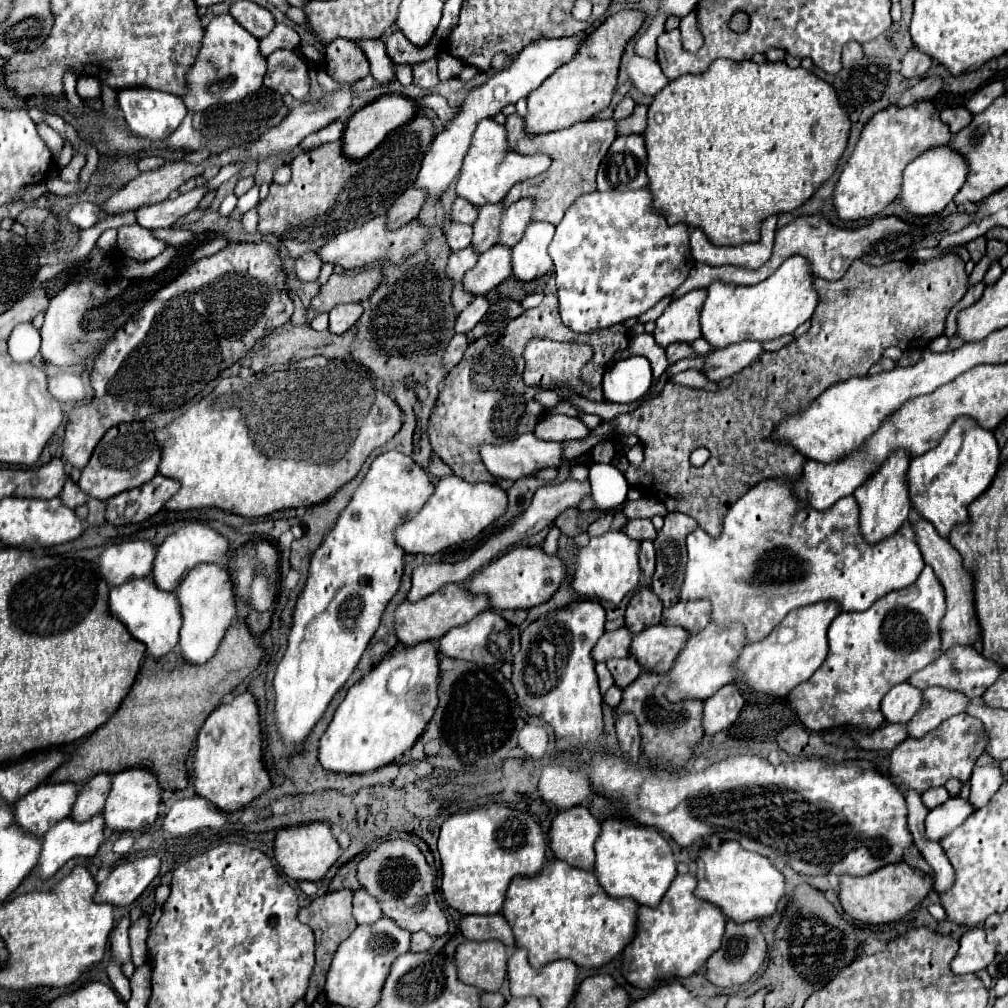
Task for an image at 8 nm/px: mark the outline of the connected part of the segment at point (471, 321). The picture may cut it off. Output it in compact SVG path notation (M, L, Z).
M476 296L476 300L460 314L458 324L456 324L456 332L468 332L468 330L472 330L482 320L482 316L486 312L488 312L488 300L486 300L486 296Z

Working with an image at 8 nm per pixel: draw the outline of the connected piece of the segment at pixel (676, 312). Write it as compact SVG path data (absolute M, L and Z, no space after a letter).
M692 290L684 294L664 310L664 314L656 320L654 338L660 346L668 346L672 342L694 342L700 338L700 310L706 300L706 290Z

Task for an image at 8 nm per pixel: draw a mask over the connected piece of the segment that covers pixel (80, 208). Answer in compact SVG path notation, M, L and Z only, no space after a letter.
M82 202L82 204L76 204L76 206L70 210L68 220L70 220L76 228L84 230L84 228L92 228L92 226L98 222L100 212L102 212L102 210L100 210L98 204Z

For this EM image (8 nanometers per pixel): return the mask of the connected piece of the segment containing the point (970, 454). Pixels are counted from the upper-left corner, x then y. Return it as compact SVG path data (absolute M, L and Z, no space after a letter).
M958 418L934 450L912 460L908 470L912 506L934 524L942 538L948 538L956 524L970 520L968 506L990 486L998 466L1000 448L994 434L970 418Z

